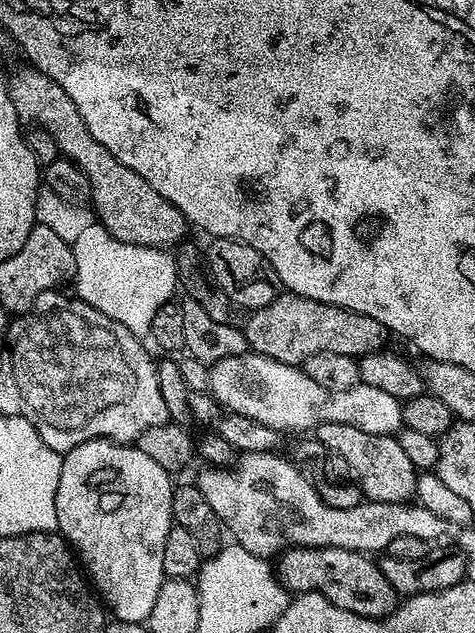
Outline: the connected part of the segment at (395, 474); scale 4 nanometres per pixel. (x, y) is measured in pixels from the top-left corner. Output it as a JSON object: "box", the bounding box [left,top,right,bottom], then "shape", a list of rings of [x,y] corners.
{"box":[315,423,418,503],"shape":[[[320,423],[315,428],[315,438],[326,452],[341,454],[342,461],[353,470],[352,478],[366,500],[403,503],[416,496],[418,468],[413,466],[411,457],[403,453],[394,436],[363,433],[363,429],[355,429],[347,423]]]}

